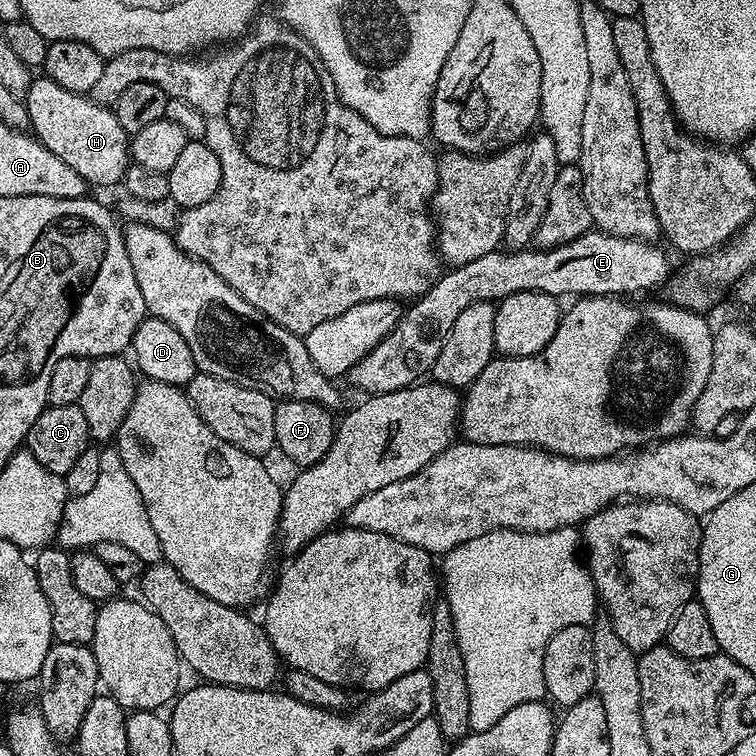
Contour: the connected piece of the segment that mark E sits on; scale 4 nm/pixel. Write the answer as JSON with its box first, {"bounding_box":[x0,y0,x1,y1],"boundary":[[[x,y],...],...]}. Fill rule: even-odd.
{"bounding_box":[347,230,670,396],"boundary":[[[593,230],[557,248],[529,246],[523,250],[497,250],[474,258],[474,262],[449,267],[426,294],[415,297],[403,309],[394,330],[349,370],[347,383],[364,392],[360,394],[377,396],[423,381],[431,373],[434,362],[438,362],[450,326],[474,302],[499,302],[519,292],[545,292],[557,298],[624,298],[632,294],[628,292],[646,292],[660,283],[661,287],[669,279],[670,271],[668,256],[658,244]]]}

